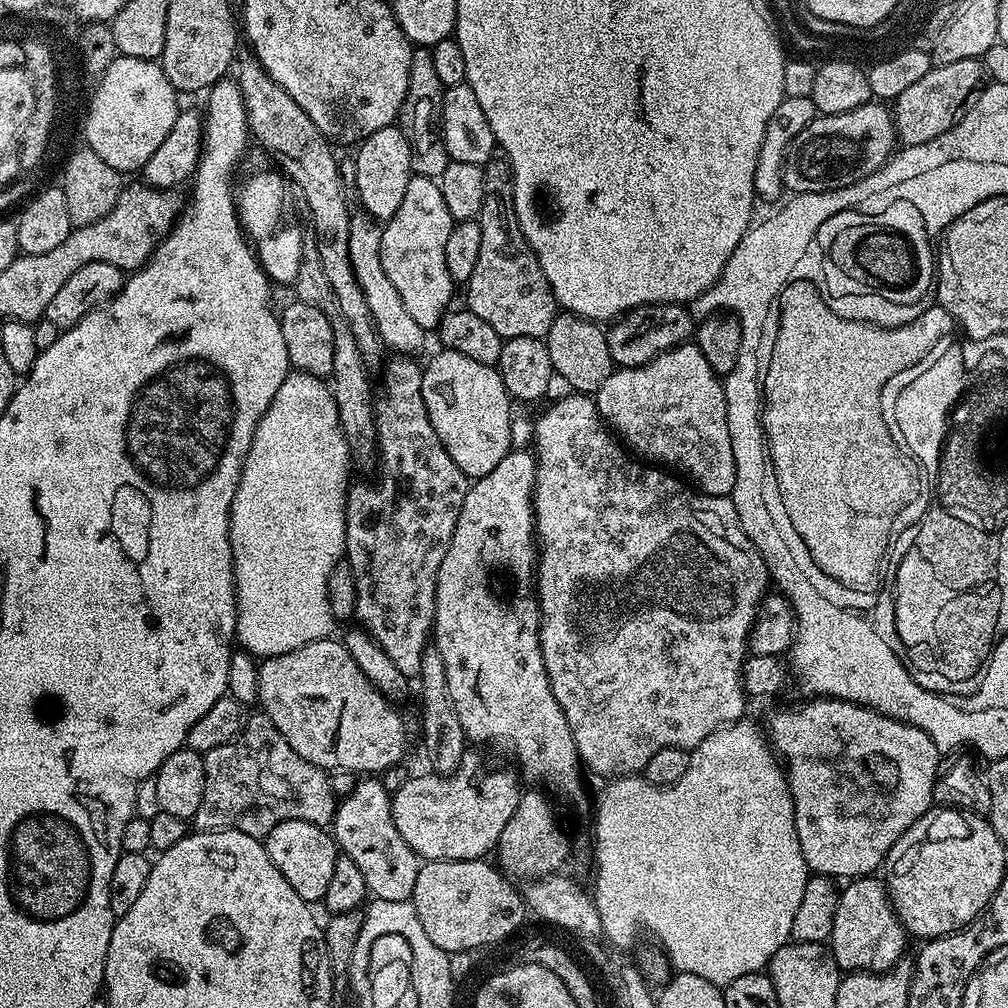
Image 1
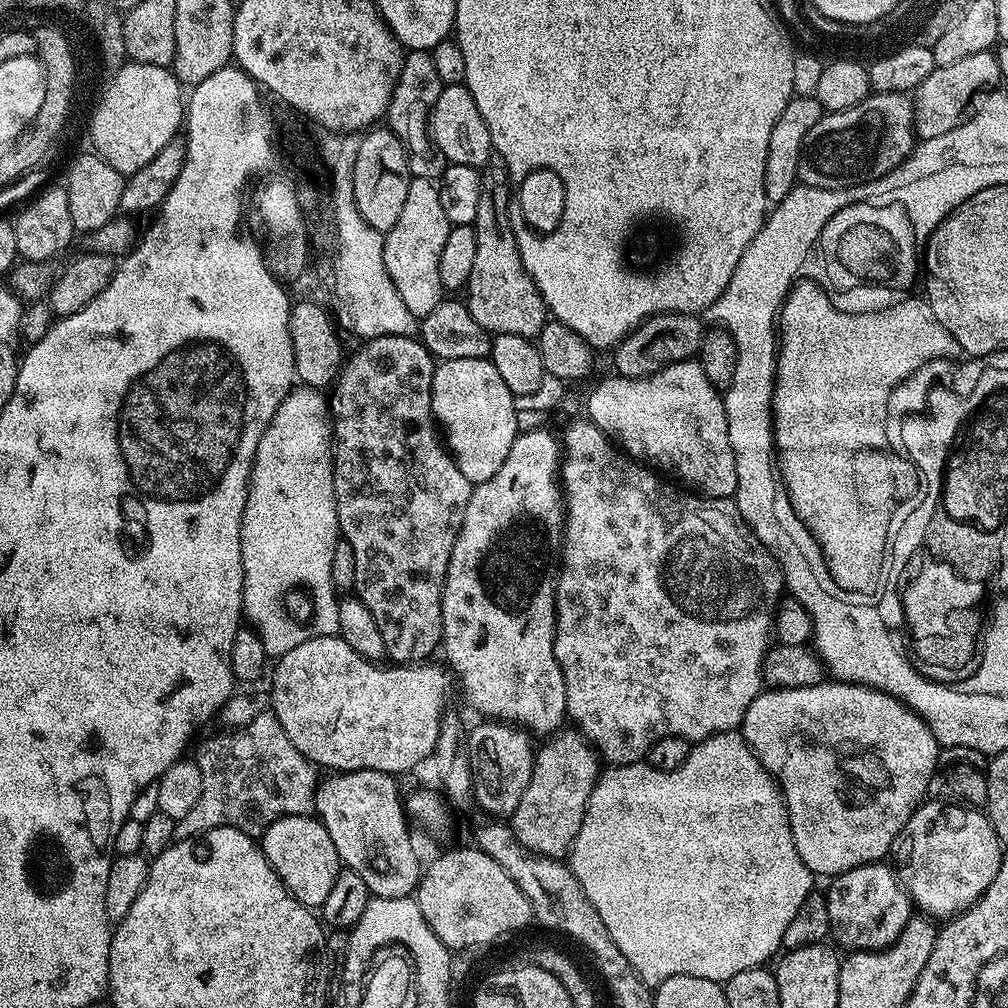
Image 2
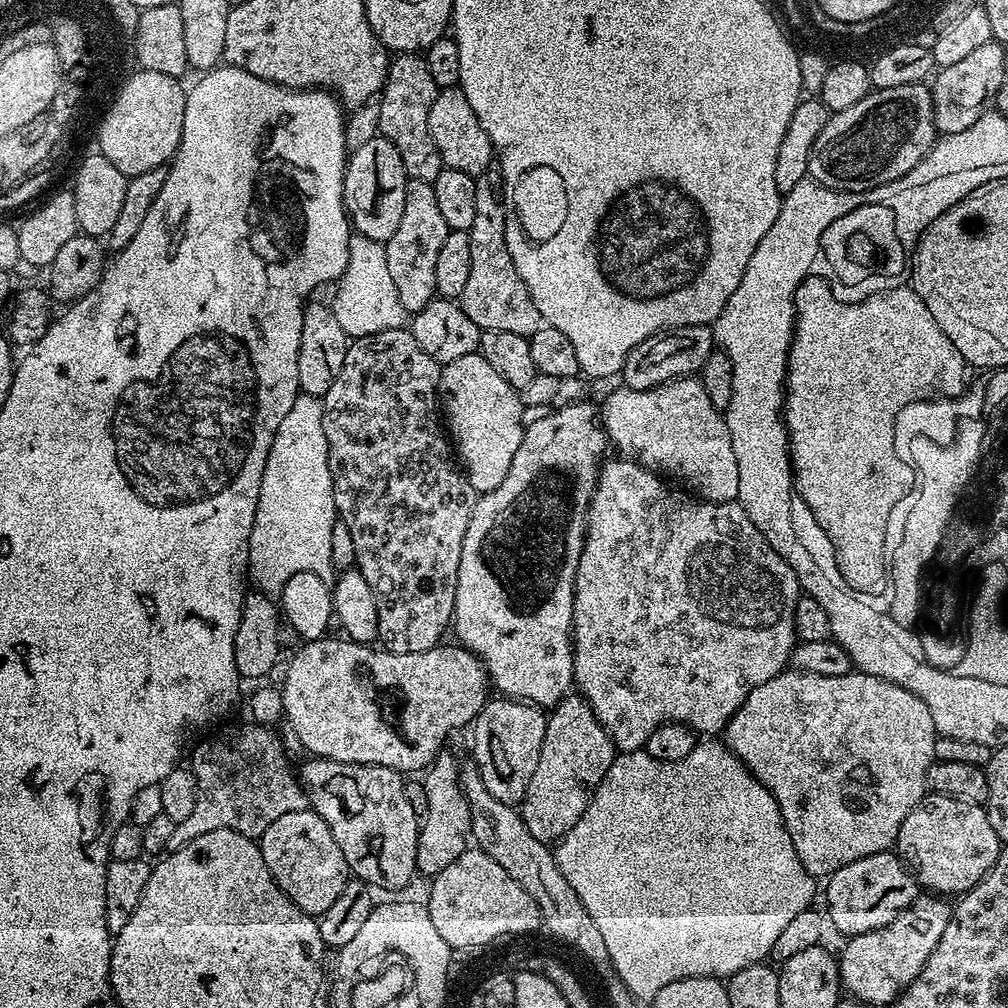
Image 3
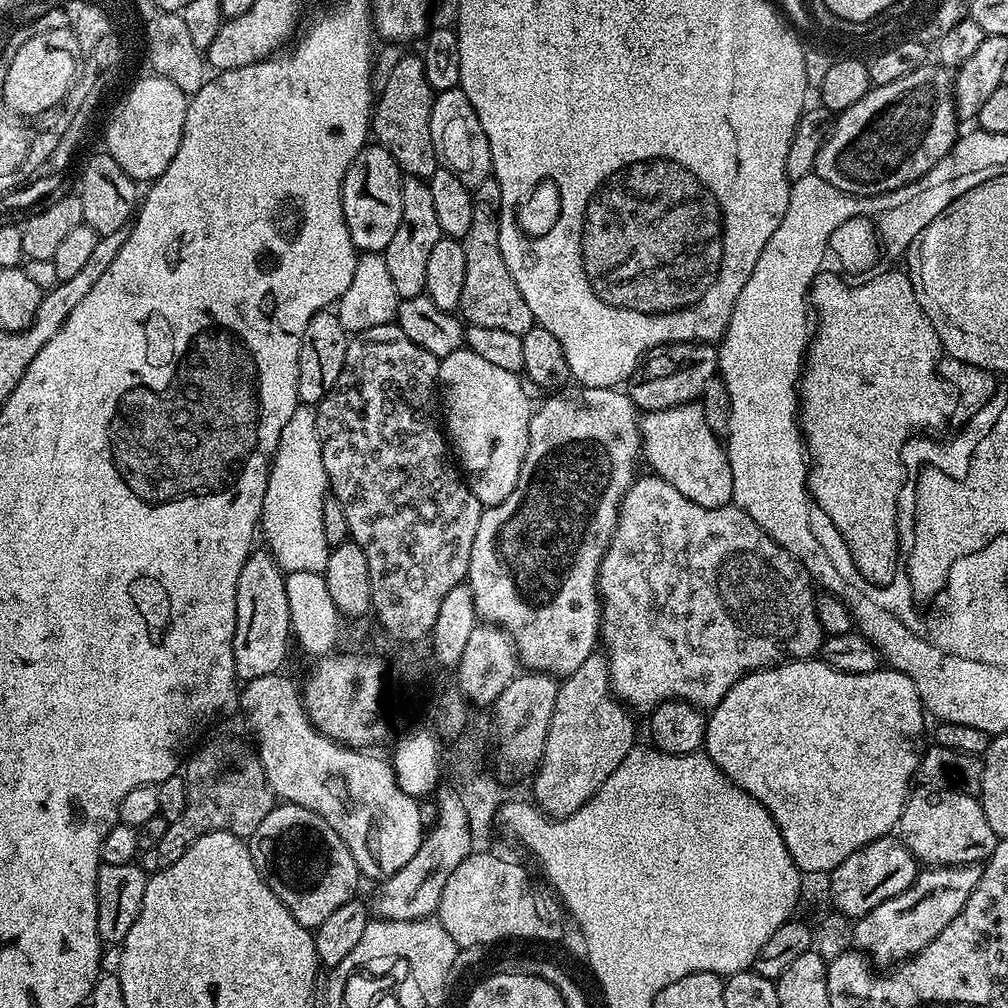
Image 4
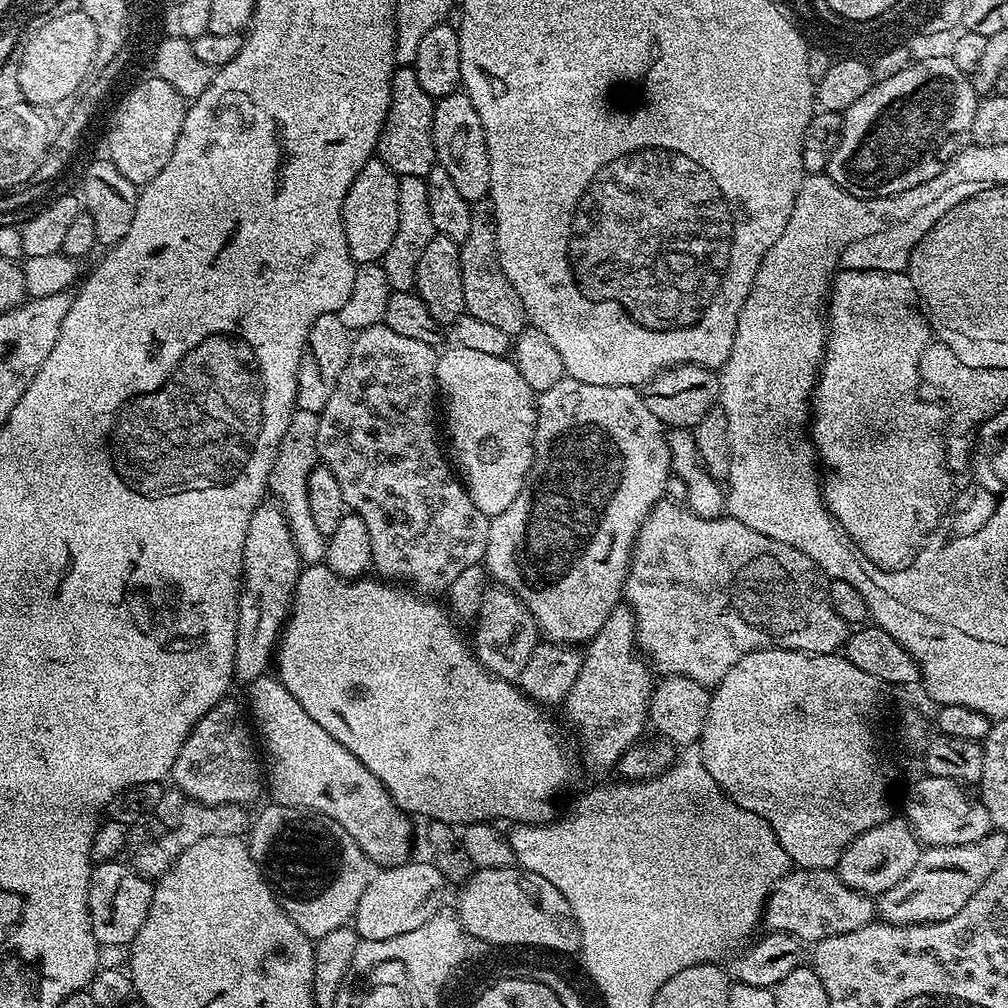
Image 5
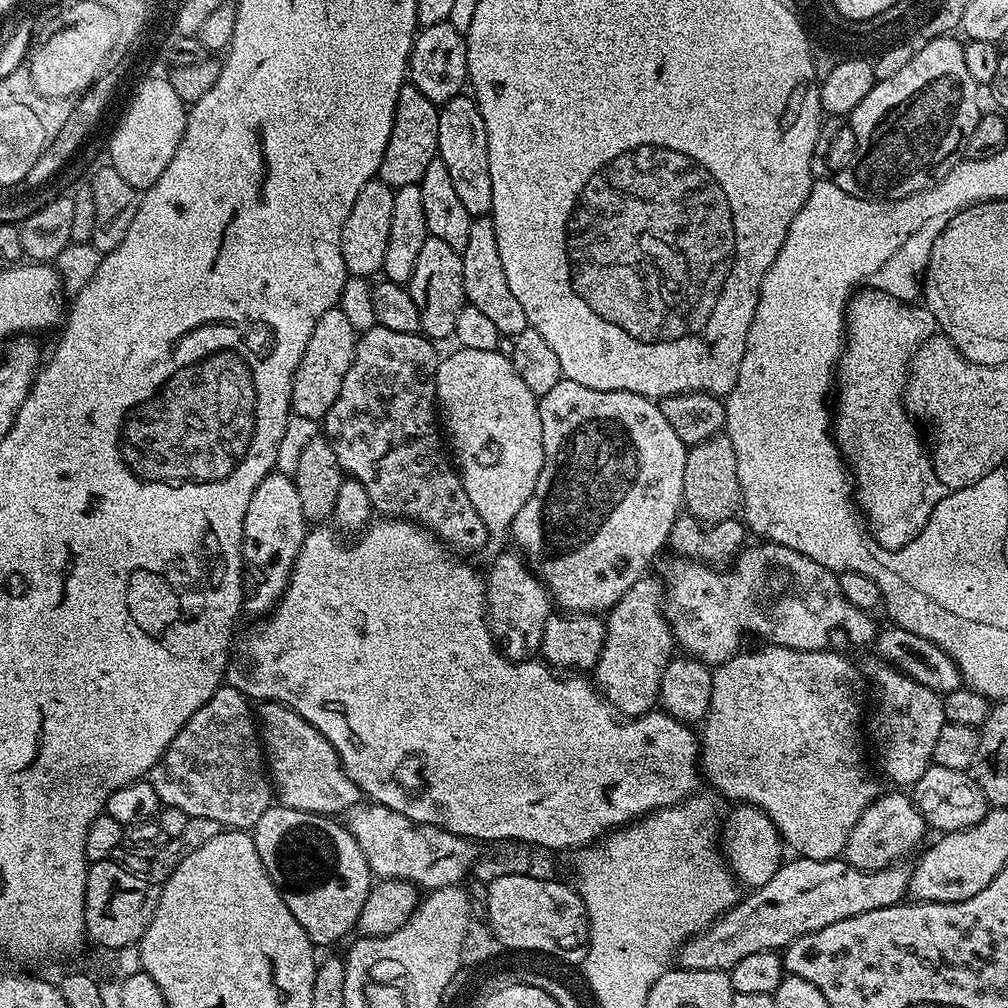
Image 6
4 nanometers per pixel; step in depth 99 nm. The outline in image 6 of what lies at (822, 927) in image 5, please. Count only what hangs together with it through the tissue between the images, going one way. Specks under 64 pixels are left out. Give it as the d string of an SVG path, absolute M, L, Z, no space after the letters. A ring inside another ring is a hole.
M796 856L791 859L781 863L770 882L749 891L745 900L743 897L716 917L704 931L689 938L678 953L679 967L728 972L749 954L783 950L790 942L814 934L814 930L822 930L822 926L834 926L834 922L842 922L842 918L889 908L908 896L910 872L900 862L867 872L843 858L815 860Z

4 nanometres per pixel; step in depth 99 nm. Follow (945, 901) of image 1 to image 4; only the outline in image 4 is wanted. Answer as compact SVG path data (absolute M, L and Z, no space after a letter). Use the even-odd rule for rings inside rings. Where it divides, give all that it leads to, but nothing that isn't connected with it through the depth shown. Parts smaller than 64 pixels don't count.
M927 786L917 787L909 795L902 810L898 832L904 845L921 865L942 868L987 861L996 851L998 843L994 830L990 830L990 822L986 822L984 807L977 797L961 792L942 792Z

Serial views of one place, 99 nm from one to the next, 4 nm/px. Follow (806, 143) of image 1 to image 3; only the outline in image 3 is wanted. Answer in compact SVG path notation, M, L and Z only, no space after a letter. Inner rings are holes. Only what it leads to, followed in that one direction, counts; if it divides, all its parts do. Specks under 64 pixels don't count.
M927 83L878 88L869 92L866 98L862 98L862 102L854 102L850 110L829 115L810 150L808 176L816 183L834 188L837 192L865 192L910 174L910 170L914 170L914 166L918 166L918 162L926 158L937 139L932 89Z

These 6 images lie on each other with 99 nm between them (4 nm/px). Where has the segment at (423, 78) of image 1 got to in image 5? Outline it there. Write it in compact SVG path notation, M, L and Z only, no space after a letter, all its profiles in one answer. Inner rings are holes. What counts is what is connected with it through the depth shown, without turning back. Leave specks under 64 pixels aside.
M400 66L392 74L392 97L388 113L384 119L384 125L380 131L380 137L376 143L375 155L397 176L428 176L430 170L437 167L436 151L432 141L432 123L434 122L434 110L436 109L434 98L422 90L418 78L410 66Z

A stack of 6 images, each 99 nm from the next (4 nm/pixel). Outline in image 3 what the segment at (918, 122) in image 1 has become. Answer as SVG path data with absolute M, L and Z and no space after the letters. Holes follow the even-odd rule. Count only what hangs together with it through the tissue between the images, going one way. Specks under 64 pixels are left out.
M992 39L979 50L972 51L966 59L955 66L939 69L931 77L932 105L934 106L934 122L940 136L959 134L978 122L980 113L985 111L984 104L993 99L1006 82L1006 73L1002 70L1002 50L1005 45Z

